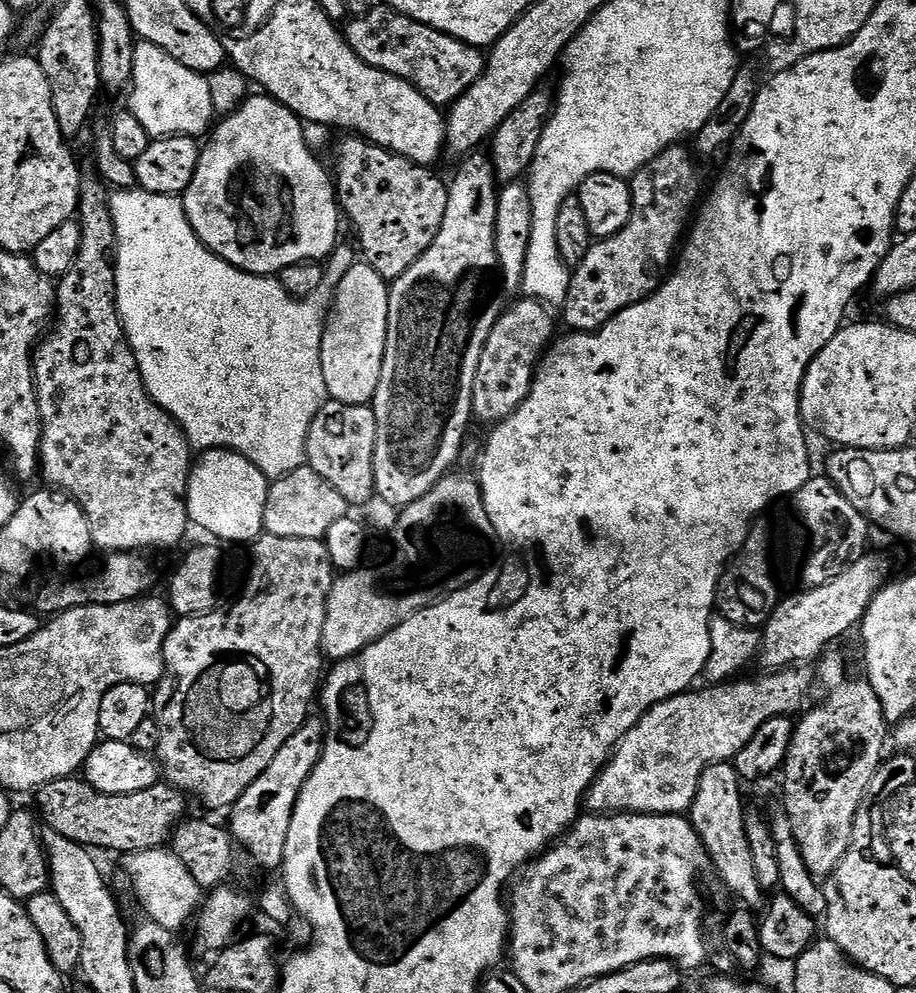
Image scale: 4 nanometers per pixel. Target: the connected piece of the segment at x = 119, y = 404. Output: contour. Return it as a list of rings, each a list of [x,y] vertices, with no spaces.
[[[85,179],[80,186],[80,206],[78,219],[80,222],[80,245],[78,254],[74,258],[74,266],[64,276],[59,277],[58,287],[54,292],[54,323],[50,331],[35,345],[32,357],[34,369],[34,383],[36,385],[36,401],[40,407],[40,437],[39,463],[44,464],[44,476],[49,480],[53,489],[67,493],[75,500],[78,507],[84,511],[86,522],[90,526],[93,545],[97,549],[105,548],[108,554],[114,552],[143,553],[144,548],[172,548],[184,540],[184,535],[190,529],[188,507],[186,497],[188,495],[188,474],[194,463],[190,445],[184,439],[183,432],[173,422],[168,413],[161,411],[159,407],[148,397],[148,391],[140,377],[140,371],[136,365],[136,359],[132,353],[132,347],[128,339],[124,337],[124,327],[120,324],[120,316],[116,312],[116,270],[114,267],[114,252],[116,247],[116,231],[112,222],[112,215],[108,206],[109,193],[105,185],[99,179]]]

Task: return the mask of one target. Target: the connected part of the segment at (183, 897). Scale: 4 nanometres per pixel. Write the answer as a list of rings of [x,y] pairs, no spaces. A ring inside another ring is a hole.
[[[167,847],[154,850],[142,850],[125,855],[124,872],[144,907],[144,912],[151,923],[162,926],[174,933],[181,931],[184,923],[197,915],[202,903],[202,889],[178,857]]]

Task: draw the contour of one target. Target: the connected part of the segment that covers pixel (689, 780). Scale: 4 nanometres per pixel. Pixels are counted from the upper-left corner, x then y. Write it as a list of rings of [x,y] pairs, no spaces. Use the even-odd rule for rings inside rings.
[[[793,666],[769,671],[764,674],[768,676],[757,680],[740,678],[727,684],[704,686],[701,692],[689,690],[654,706],[616,743],[608,763],[588,788],[587,811],[651,816],[687,813],[708,765],[735,761],[746,742],[766,722],[779,716],[792,718],[805,711],[809,700],[804,670]]]

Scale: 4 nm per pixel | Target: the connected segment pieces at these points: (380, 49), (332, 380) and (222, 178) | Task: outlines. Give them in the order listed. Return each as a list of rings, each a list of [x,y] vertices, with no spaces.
[[[373,7],[365,16],[349,19],[347,24],[348,29],[343,29],[342,36],[354,54],[362,58],[362,62],[399,80],[408,80],[431,104],[455,105],[456,99],[470,90],[470,86],[474,86],[474,82],[484,73],[486,56],[481,49],[463,44],[453,36],[447,36],[387,7]]]
[[[358,262],[343,275],[333,292],[320,347],[322,378],[329,397],[344,405],[369,405],[376,393],[378,374],[385,356],[388,290],[387,281],[376,270]]]
[[[249,95],[237,112],[223,117],[211,129],[208,145],[200,150],[198,170],[182,199],[194,234],[215,256],[255,276],[271,276],[286,266],[331,257],[338,243],[342,213],[333,177],[308,149],[300,117],[271,96],[259,95]]]

